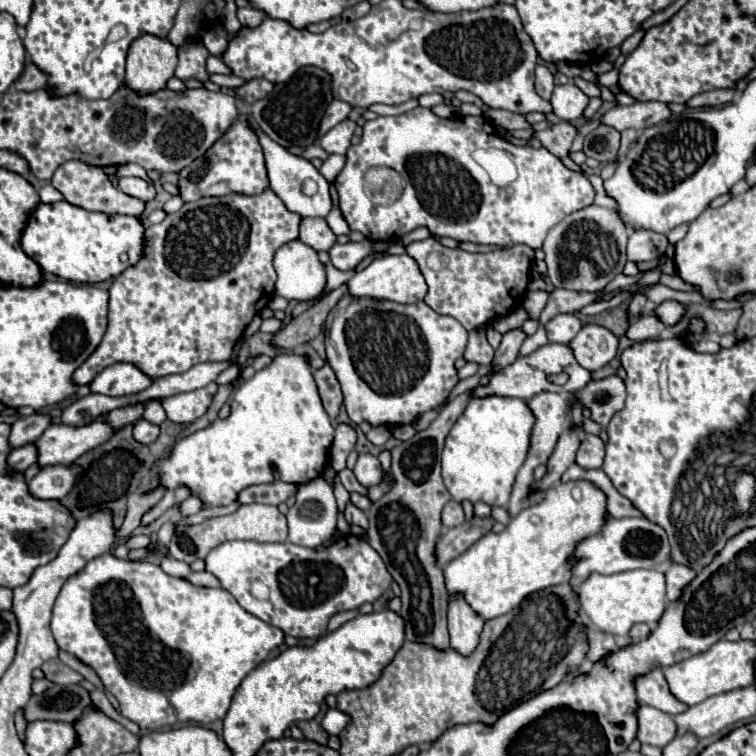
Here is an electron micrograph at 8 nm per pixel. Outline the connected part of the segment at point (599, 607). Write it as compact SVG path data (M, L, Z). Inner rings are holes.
M630 570L612 576L592 574L578 588L578 602L590 622L612 636L626 636L634 624L656 622L666 610L664 574L658 570Z

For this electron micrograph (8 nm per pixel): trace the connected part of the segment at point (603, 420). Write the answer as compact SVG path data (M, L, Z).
M608 376L598 382L592 380L586 388L578 392L578 396L582 406L592 410L590 418L598 422L602 428L606 428L610 418L624 406L626 386L618 376Z

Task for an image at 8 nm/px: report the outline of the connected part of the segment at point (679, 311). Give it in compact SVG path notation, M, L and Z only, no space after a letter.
M666 300L666 302L658 304L652 314L654 314L662 324L674 326L674 324L678 324L678 322L682 320L682 316L686 314L686 308L684 308L684 304L676 302L676 300Z

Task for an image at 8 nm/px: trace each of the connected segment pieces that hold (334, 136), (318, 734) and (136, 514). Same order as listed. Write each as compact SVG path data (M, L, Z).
M342 120L338 126L334 126L320 140L320 146L326 150L326 154L346 154L346 150L350 148L350 140L352 140L354 128L356 128L356 122Z
M324 704L324 706L322 706L322 710L320 710L312 720L298 722L298 728L302 730L304 738L308 738L308 740L312 740L312 742L318 742L318 744L322 744L322 746L328 742L328 734L326 734L326 732L324 732L324 728L320 726L322 716L326 714L326 710L328 710L328 706Z
M156 488L156 490L150 492L150 494L140 494L140 492L132 494L130 500L126 502L126 508L128 508L128 510L126 510L126 518L124 518L124 522L122 522L122 528L116 530L116 540L128 538L130 532L140 526L142 514L144 514L150 506L154 506L154 504L162 498L162 494L164 494L164 488Z

